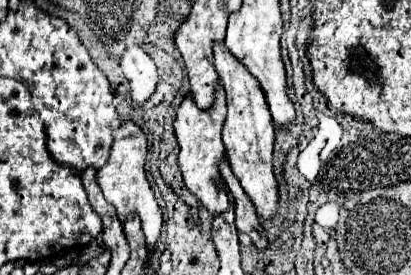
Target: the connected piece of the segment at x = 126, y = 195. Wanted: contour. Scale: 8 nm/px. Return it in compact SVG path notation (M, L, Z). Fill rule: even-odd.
M122 123L118 131L114 131L114 145L110 153L110 161L98 171L98 185L110 205L116 207L120 223L128 219L128 215L138 215L142 221L142 231L146 237L148 257L156 247L160 233L162 233L162 211L154 199L150 183L144 173L144 159L146 159L146 135L134 123Z

